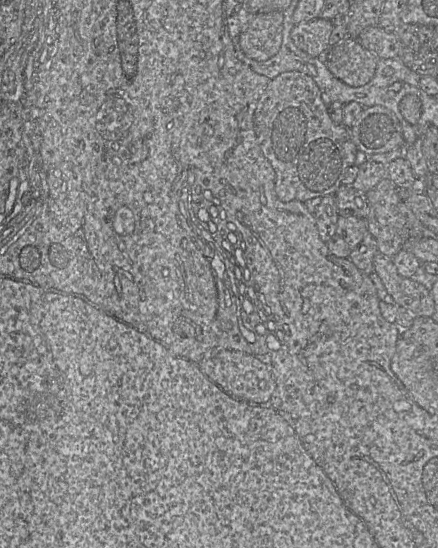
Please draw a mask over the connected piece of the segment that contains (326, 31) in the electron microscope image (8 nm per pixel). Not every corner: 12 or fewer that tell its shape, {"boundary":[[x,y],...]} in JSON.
{"boundary":[[331,20],[295,24],[294,44],[314,58],[330,48]]}

